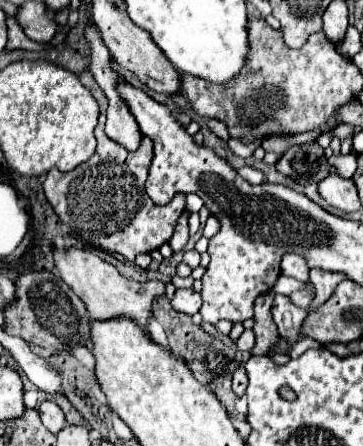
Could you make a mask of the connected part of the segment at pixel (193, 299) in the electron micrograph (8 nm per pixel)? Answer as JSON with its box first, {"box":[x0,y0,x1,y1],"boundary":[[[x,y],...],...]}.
{"box":[172,290,202,314],"boundary":[[[176,290],[174,298],[172,298],[172,308],[178,310],[178,312],[184,312],[184,314],[196,314],[202,306],[202,300],[200,300],[200,294],[196,290]]]}

